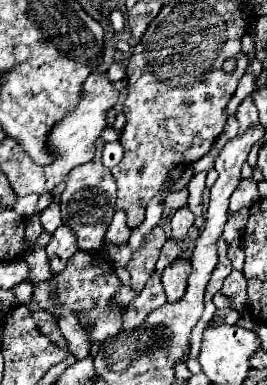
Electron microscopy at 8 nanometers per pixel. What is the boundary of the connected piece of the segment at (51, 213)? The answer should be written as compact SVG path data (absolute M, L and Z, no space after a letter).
M52 202L44 212L42 212L42 228L46 232L54 232L58 226L62 226L62 216L60 216L60 206L56 202Z

